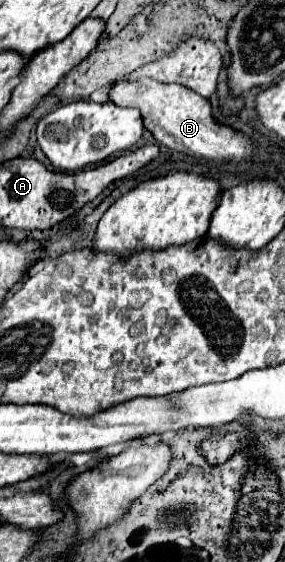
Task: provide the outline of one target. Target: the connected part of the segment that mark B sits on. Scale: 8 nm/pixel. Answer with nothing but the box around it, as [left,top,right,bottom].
[108,77,254,161]

